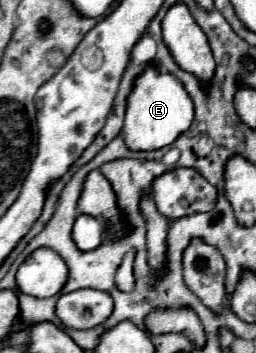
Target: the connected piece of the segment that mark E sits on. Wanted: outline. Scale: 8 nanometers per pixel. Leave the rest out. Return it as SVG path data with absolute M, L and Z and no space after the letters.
M147 67L143 75L135 79L135 87L127 99L127 113L123 125L123 139L131 151L153 151L165 145L171 145L181 133L185 133L193 123L193 101L187 95L185 87L169 73L161 73L155 67Z

